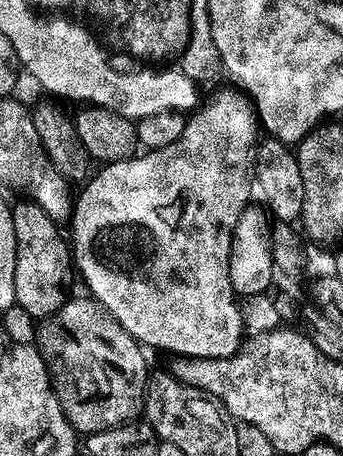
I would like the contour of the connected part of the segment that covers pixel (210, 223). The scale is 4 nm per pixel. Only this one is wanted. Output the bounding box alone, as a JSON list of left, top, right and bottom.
[70,90,258,359]

